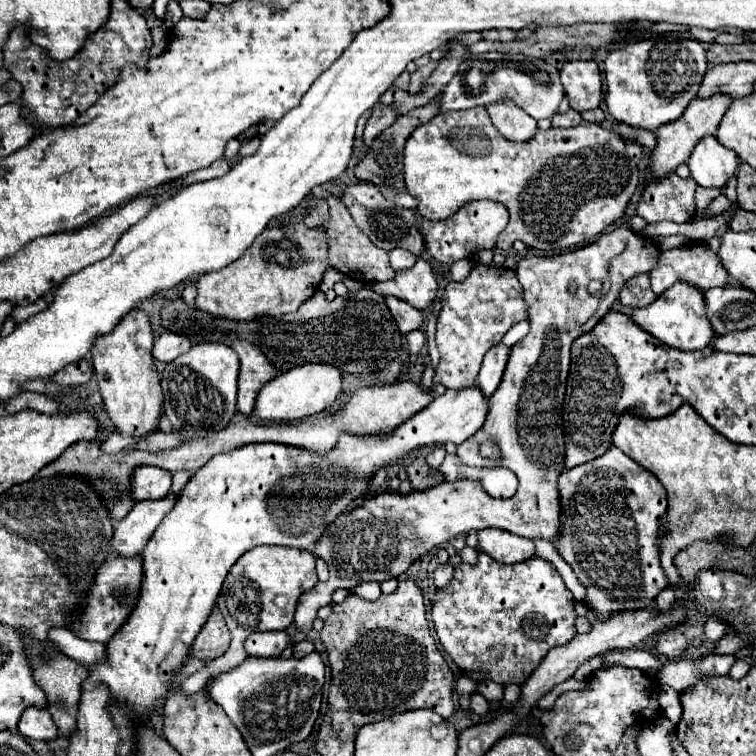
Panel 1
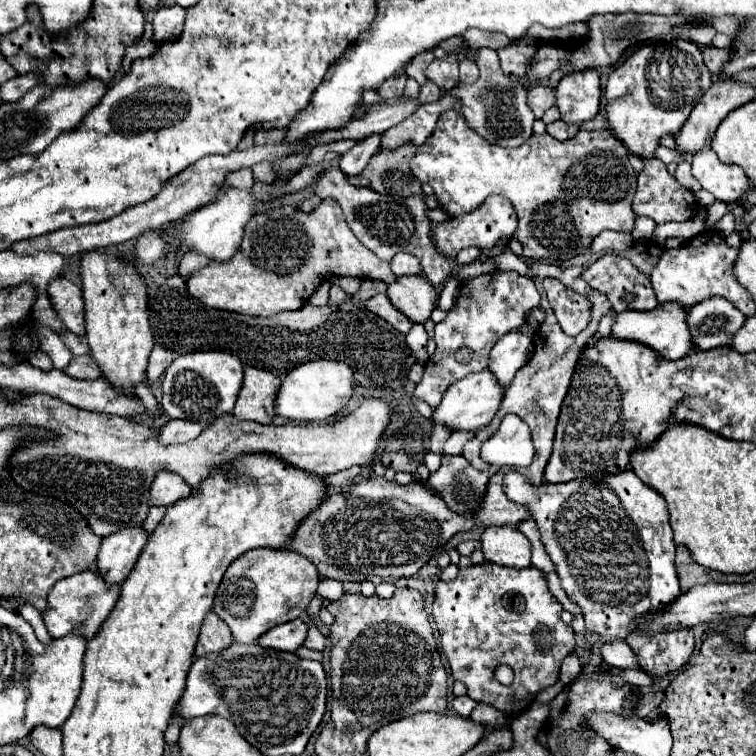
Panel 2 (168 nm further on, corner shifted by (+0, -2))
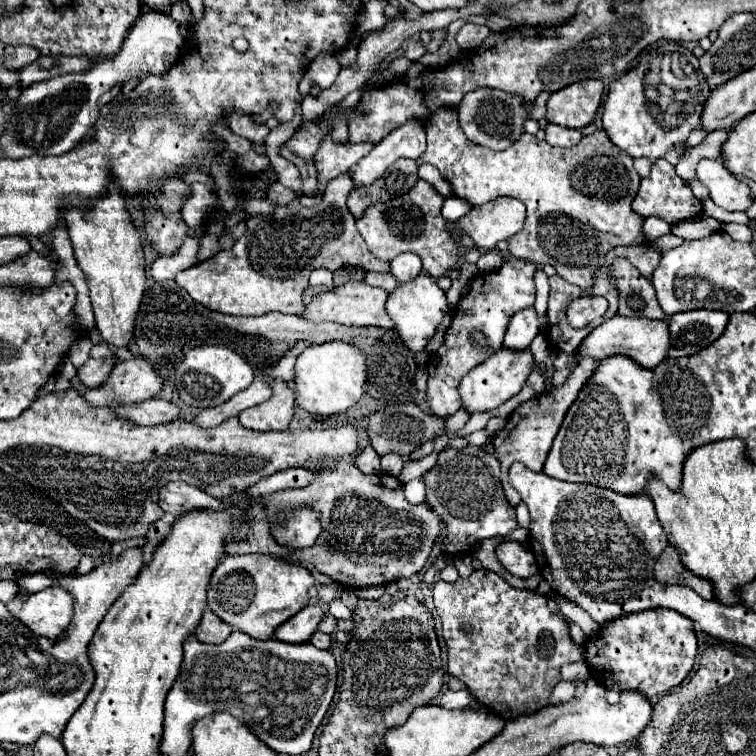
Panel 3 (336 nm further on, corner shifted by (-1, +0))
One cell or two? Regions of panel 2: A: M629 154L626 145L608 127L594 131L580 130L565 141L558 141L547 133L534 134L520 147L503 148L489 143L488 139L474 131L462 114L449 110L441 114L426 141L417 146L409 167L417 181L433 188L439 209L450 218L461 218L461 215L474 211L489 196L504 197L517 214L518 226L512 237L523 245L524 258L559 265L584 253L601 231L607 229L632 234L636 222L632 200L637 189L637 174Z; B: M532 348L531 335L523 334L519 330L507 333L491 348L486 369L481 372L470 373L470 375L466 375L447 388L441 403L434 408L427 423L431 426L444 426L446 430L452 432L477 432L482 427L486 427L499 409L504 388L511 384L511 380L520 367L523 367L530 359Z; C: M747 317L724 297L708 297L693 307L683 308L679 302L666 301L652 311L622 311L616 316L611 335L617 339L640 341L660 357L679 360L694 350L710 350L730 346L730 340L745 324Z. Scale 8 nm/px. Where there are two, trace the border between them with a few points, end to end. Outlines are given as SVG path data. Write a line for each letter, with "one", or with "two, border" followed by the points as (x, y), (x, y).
A: one
B: two, border (486, 367), (498, 384), (504, 387)
C: two, border (689, 309), (686, 320), (694, 349)

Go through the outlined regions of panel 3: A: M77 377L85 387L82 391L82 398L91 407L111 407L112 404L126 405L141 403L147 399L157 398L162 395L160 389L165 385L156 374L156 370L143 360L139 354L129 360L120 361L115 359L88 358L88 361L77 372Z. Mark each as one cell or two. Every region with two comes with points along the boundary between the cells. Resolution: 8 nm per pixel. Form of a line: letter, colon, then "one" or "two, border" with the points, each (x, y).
A: two, border (117, 360), (113, 364), (108, 376), (98, 386), (88, 388)

